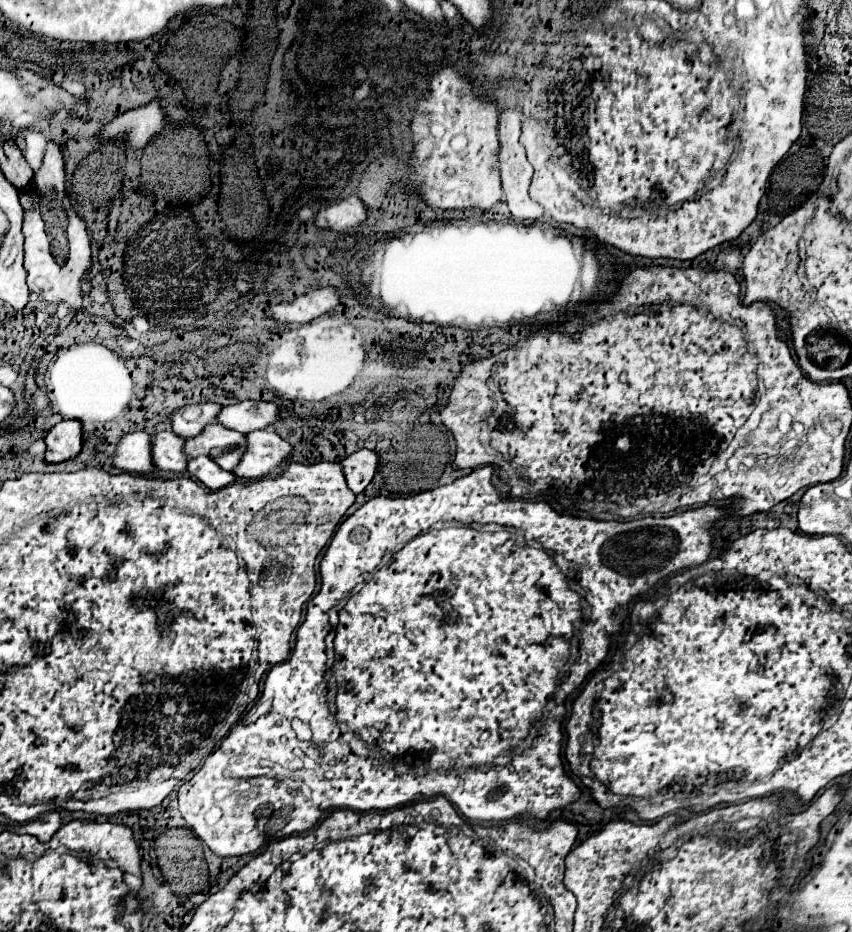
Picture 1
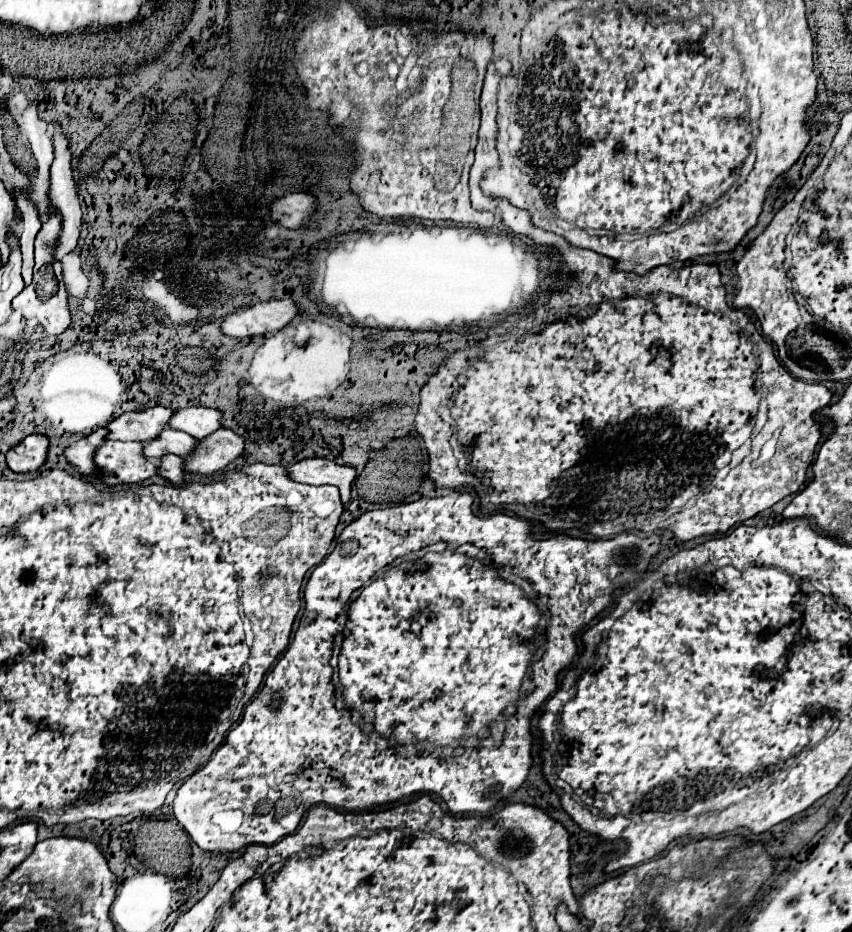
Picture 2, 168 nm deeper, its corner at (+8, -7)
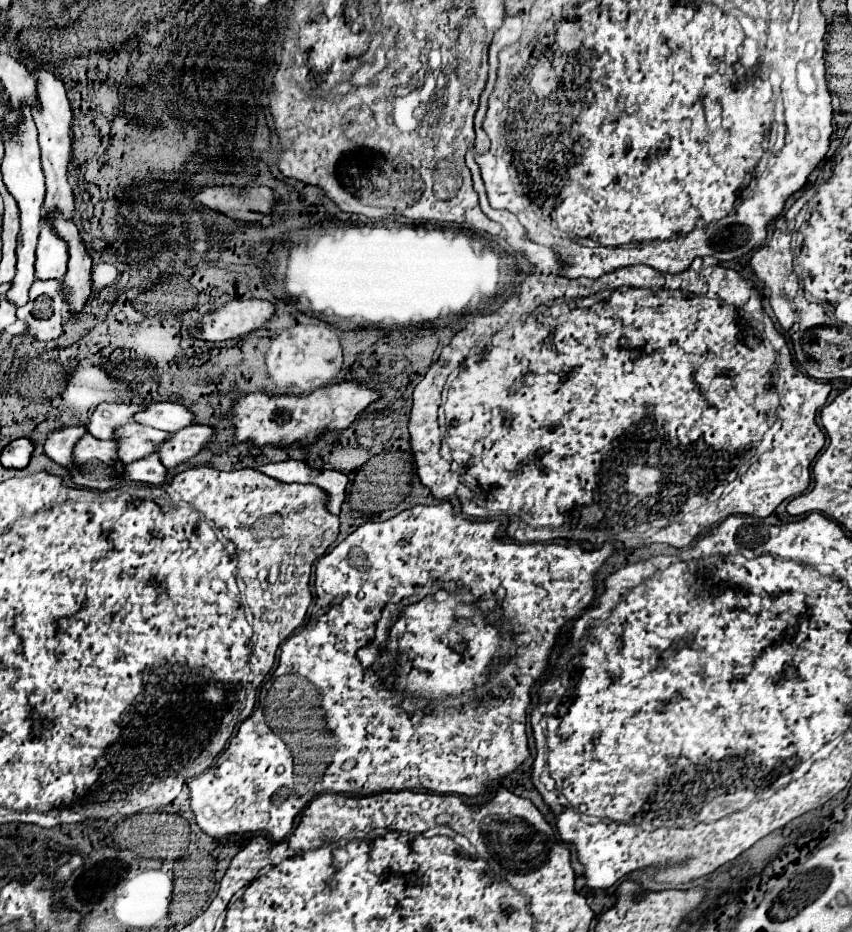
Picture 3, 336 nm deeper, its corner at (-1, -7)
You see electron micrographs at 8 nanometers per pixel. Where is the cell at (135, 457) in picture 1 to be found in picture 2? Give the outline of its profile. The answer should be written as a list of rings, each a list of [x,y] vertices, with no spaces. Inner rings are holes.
[[[95,429],[91,435],[87,435],[79,443],[65,449],[65,455],[79,469],[79,473],[91,475],[91,473],[97,471],[97,465],[93,463],[93,451],[97,451],[97,447],[105,441],[107,441],[105,439],[105,429]]]

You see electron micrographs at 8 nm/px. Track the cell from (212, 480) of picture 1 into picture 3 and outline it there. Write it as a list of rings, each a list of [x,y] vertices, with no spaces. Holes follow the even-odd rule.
[[[148,455],[146,459],[138,459],[134,463],[124,465],[122,477],[126,481],[162,485],[164,483],[164,477],[166,477],[166,467],[160,463],[158,455]]]

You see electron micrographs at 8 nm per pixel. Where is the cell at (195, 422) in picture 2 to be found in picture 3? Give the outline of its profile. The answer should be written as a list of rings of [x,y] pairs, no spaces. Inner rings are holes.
[[[148,403],[142,411],[138,411],[138,415],[134,415],[136,423],[170,433],[192,425],[192,419],[194,415],[178,403]]]

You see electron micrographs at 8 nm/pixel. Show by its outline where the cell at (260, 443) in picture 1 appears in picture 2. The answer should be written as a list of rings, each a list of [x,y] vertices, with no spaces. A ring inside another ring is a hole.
[[[219,429],[205,437],[195,455],[187,457],[185,469],[197,475],[215,477],[223,473],[229,463],[235,463],[245,453],[245,439],[231,429]]]

